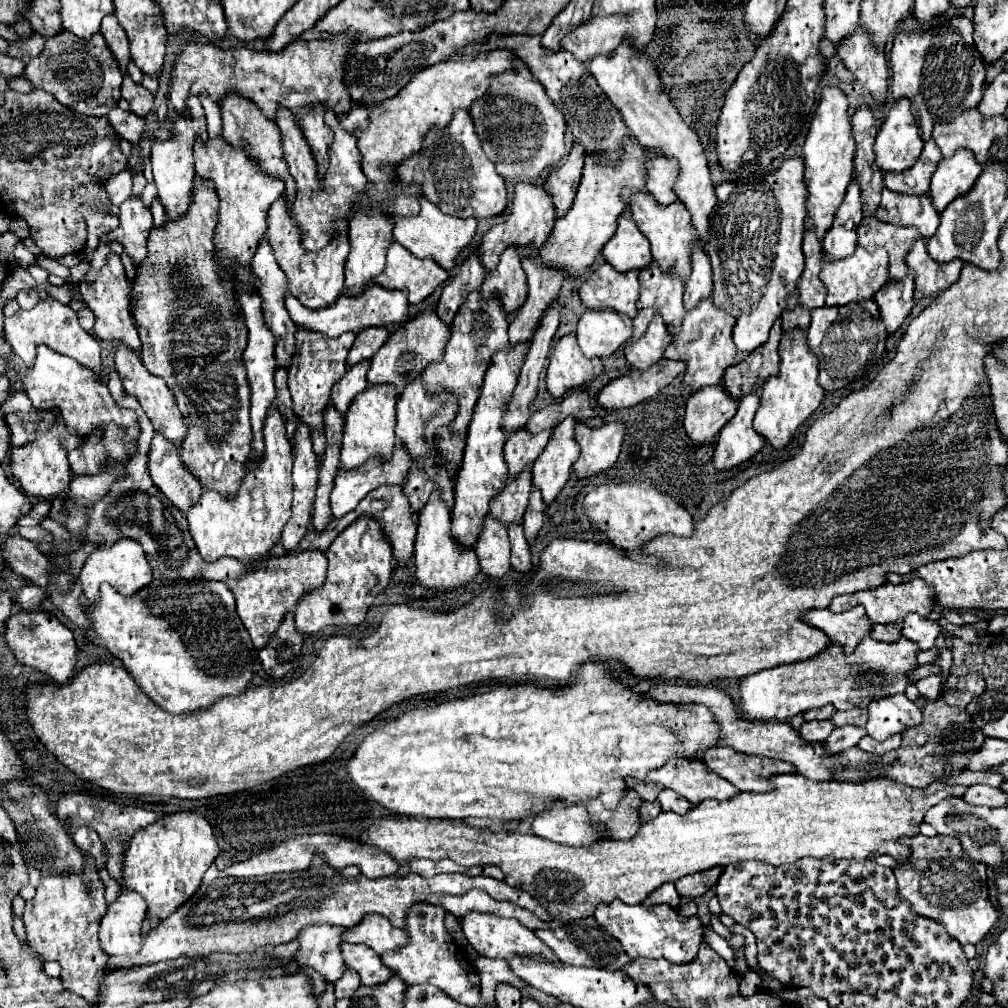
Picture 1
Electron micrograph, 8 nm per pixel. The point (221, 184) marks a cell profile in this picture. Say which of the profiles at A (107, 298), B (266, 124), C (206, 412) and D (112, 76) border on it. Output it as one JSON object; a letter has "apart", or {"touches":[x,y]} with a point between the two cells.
{"A":"apart","B":{"touches":[256,160]},"C":{"touches":[216,224]},"D":"apart"}

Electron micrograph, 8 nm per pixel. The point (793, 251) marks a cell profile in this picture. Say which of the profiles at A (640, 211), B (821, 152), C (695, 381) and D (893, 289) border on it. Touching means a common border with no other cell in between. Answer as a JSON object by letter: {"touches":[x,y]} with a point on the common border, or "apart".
{"A":{"touches":[690,259]},"B":{"touches":[805,185]},"C":{"touches":[727,313]},"D":"apart"}

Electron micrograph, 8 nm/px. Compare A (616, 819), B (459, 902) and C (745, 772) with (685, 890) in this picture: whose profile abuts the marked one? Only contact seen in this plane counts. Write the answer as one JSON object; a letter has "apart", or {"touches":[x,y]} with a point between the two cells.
{"A":"apart","B":{"touches":[698,871]},"C":"apart"}

